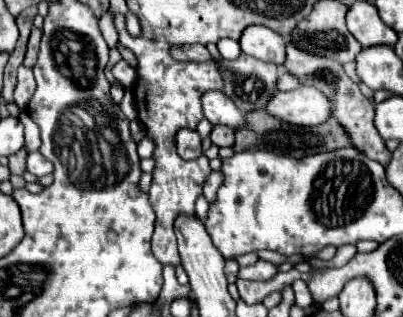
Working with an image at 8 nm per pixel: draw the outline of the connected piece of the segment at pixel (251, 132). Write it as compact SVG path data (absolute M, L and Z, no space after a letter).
M253 110L253 114L245 114L245 126L235 130L235 144L233 150L235 152L245 152L245 150L269 150L281 156L291 156L291 158L303 158L303 156L311 156L317 152L331 152L337 148L345 148L351 146L349 136L345 134L343 126L337 124L337 120L329 118L327 122L313 126L313 128L305 128L305 126L295 126L295 124L287 124L281 122L273 116L269 116L265 110Z

